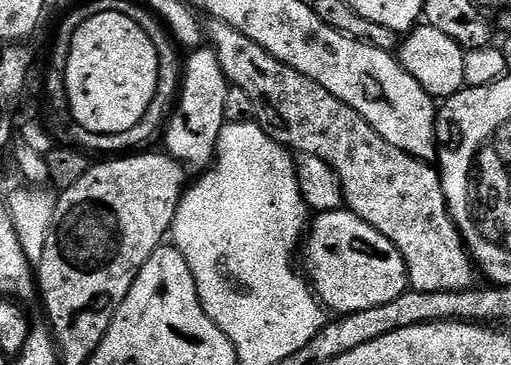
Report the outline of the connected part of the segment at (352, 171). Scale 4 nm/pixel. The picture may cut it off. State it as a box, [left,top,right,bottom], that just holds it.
[210,23,477,291]

